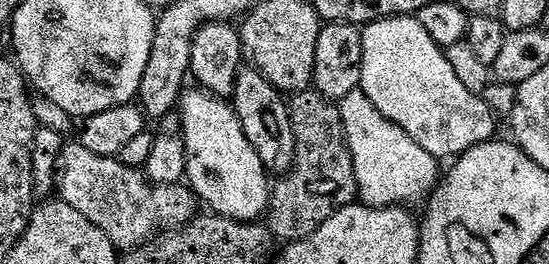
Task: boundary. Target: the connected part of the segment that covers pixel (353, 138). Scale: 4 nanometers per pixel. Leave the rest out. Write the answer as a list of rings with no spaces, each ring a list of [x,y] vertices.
[[[359,89],[350,92],[339,104],[342,124],[350,154],[354,160],[358,198],[363,205],[374,210],[385,210],[387,206],[407,207],[408,202],[427,199],[435,191],[441,177],[441,163],[426,148],[414,144],[398,124],[386,120],[374,104]]]

